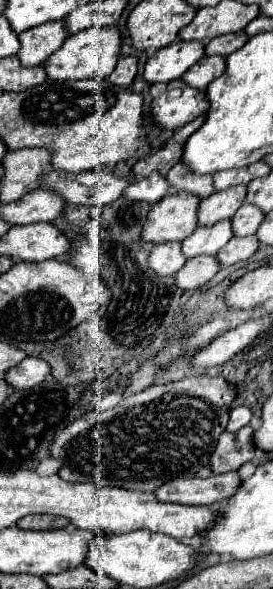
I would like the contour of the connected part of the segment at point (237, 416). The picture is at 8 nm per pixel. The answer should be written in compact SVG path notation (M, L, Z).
M234 407L230 411L230 419L228 419L226 431L228 433L236 433L240 427L244 427L244 425L250 423L250 417L252 417L252 413L250 413L248 407Z

